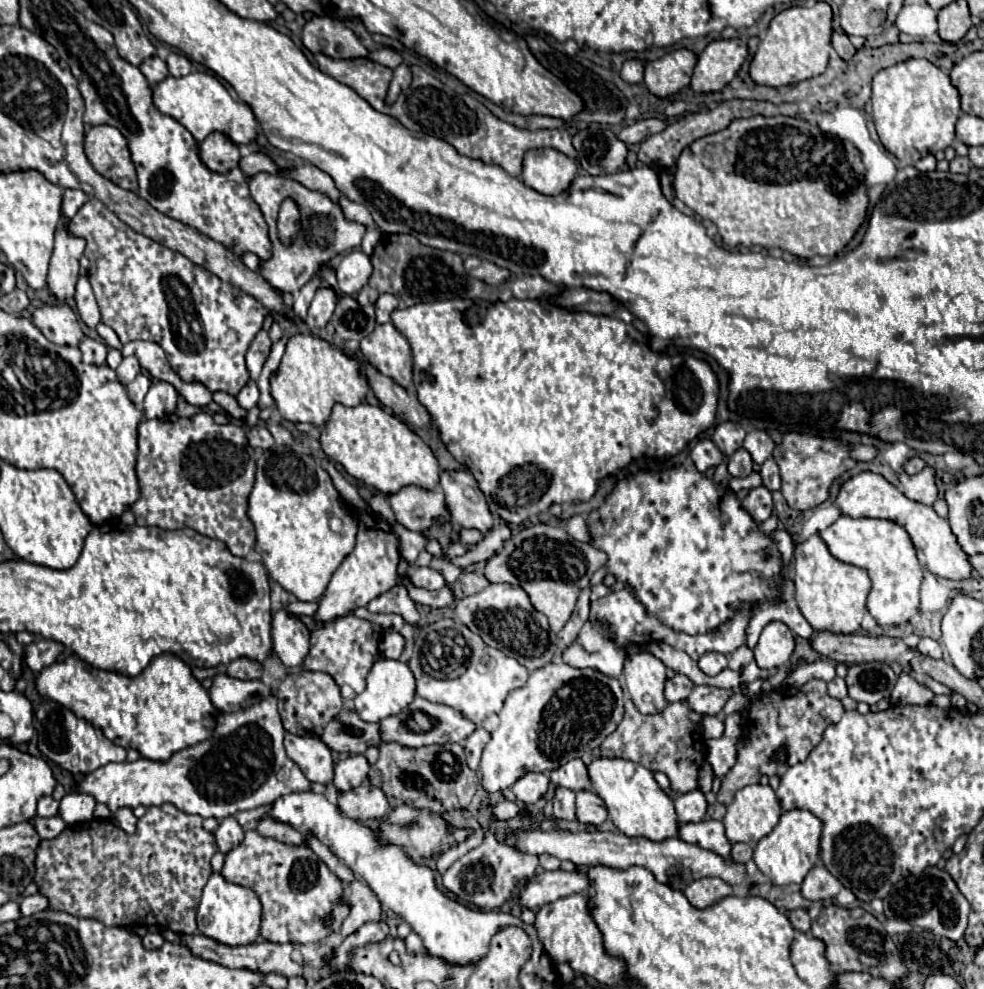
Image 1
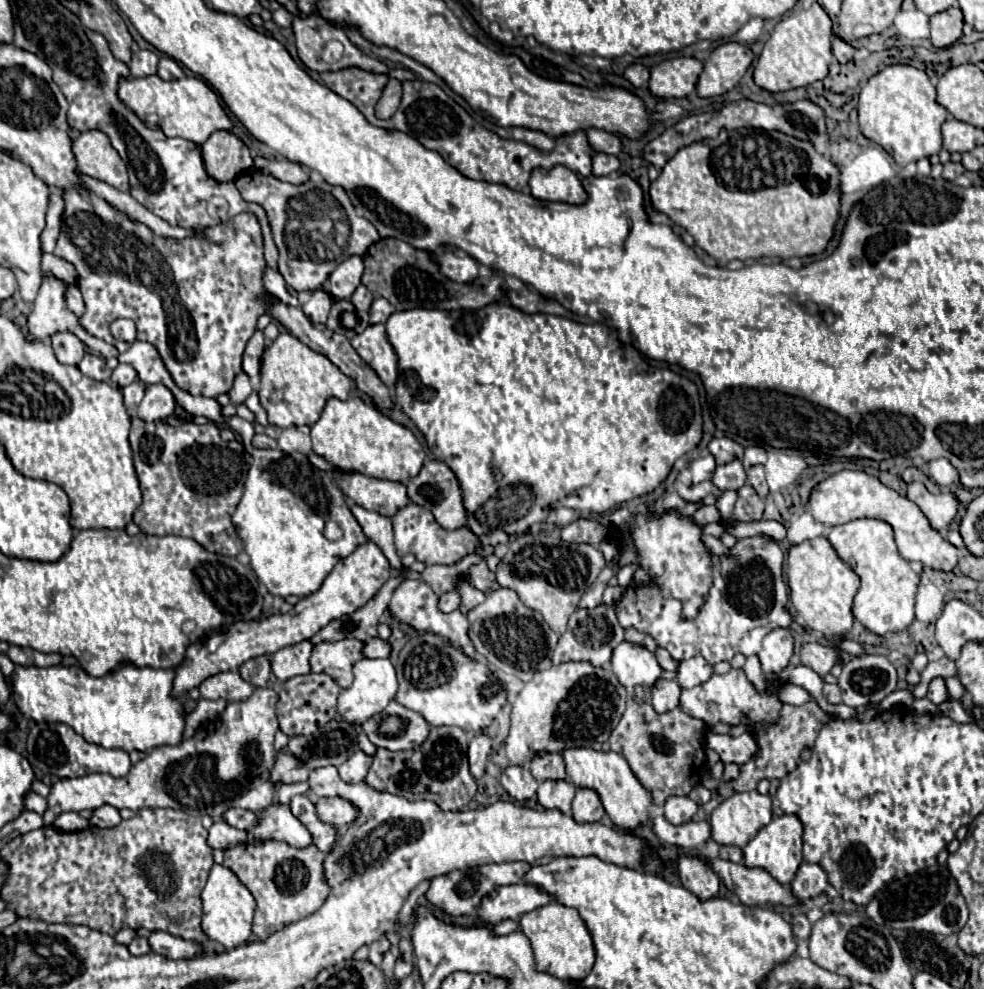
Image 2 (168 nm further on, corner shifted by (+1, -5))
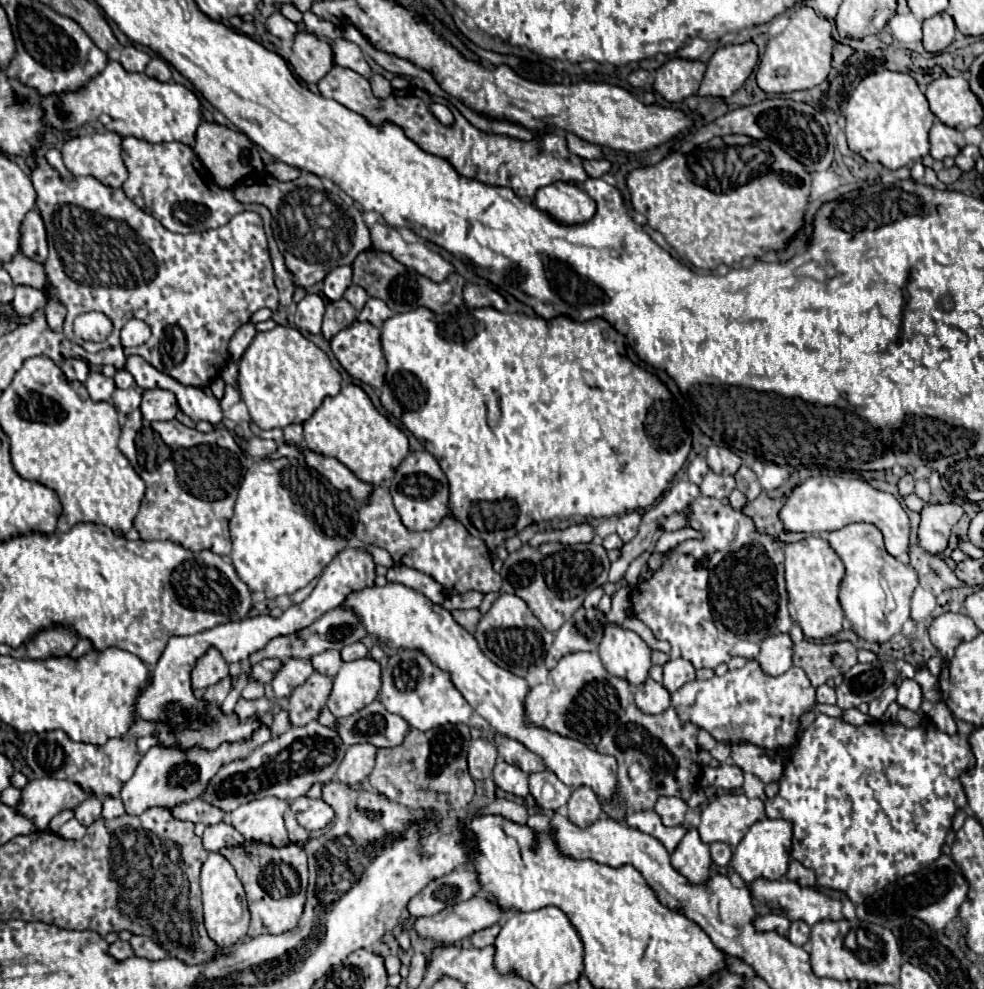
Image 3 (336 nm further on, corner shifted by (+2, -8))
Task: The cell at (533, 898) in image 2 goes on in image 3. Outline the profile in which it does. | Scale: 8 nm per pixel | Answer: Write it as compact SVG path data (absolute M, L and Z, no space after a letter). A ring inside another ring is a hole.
M474 895L468 901L442 909L438 915L418 917L414 921L414 931L420 937L432 939L436 943L452 945L464 937L470 937L480 929L498 923L500 915L502 909L494 905L488 897Z

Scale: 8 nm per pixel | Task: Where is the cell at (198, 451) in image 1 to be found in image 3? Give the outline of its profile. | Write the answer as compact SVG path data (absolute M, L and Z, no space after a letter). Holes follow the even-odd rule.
M140 409L132 411L126 417L126 423L122 425L122 435L118 449L126 455L126 459L132 463L136 473L146 483L146 495L142 499L142 507L134 519L134 529L140 533L142 541L172 541L180 547L186 547L190 551L212 551L218 555L230 553L230 531L228 521L232 517L232 509L238 495L240 485L240 457L242 449L230 435L226 427L214 429L210 433L200 433L196 429L190 429L182 425L180 421L172 419L166 423L150 423L144 421Z

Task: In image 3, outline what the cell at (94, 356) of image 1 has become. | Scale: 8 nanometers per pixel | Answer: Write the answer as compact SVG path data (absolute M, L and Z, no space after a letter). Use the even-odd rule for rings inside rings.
M92 371L86 381L86 389L92 401L110 401L116 385L112 377L104 377L100 371Z

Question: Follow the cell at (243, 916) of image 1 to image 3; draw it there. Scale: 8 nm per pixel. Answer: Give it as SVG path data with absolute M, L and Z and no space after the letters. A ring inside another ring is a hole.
M208 853L208 859L204 861L202 873L200 873L200 887L202 887L204 923L206 923L208 935L222 947L232 947L234 943L244 939L250 923L246 895L240 879L236 877L234 867L220 853Z

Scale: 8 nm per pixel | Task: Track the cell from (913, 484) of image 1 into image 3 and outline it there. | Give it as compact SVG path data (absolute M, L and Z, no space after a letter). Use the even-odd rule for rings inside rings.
M928 503L920 513L922 521L918 527L918 543L926 553L940 557L948 547L952 527L958 523L958 517L964 511L956 503L944 503L944 505Z

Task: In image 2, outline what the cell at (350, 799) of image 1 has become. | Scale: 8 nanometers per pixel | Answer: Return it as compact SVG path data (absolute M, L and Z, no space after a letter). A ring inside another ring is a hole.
M339 796L335 798L321 798L317 800L317 816L333 826L345 826L355 822L355 816L359 816L359 812L355 812L355 806L349 800L343 800Z

